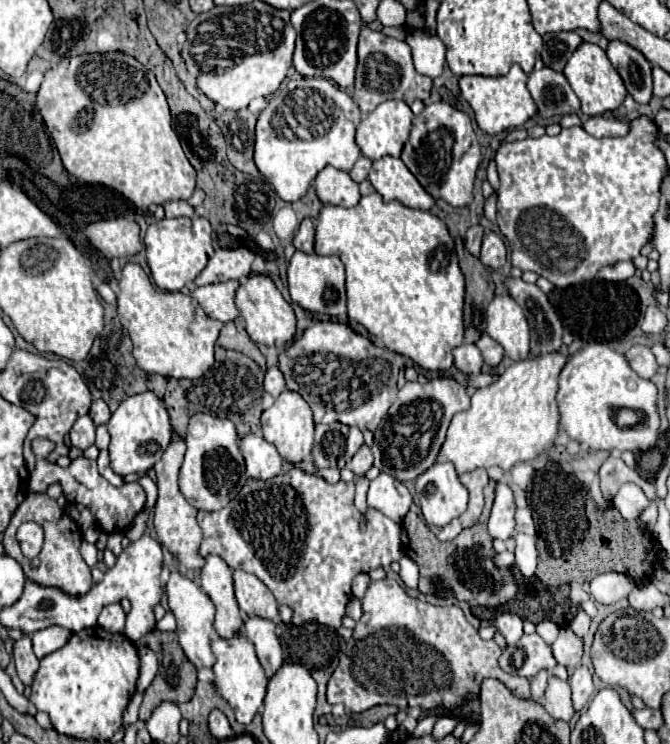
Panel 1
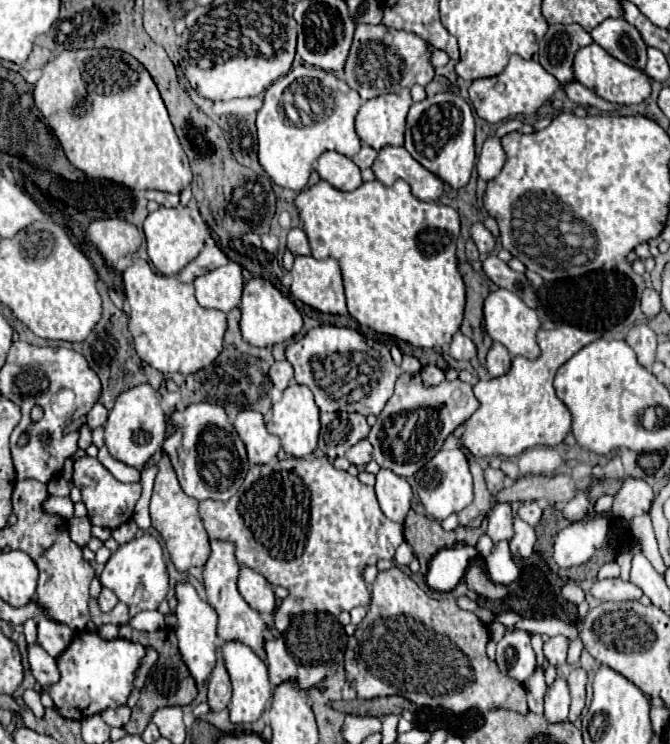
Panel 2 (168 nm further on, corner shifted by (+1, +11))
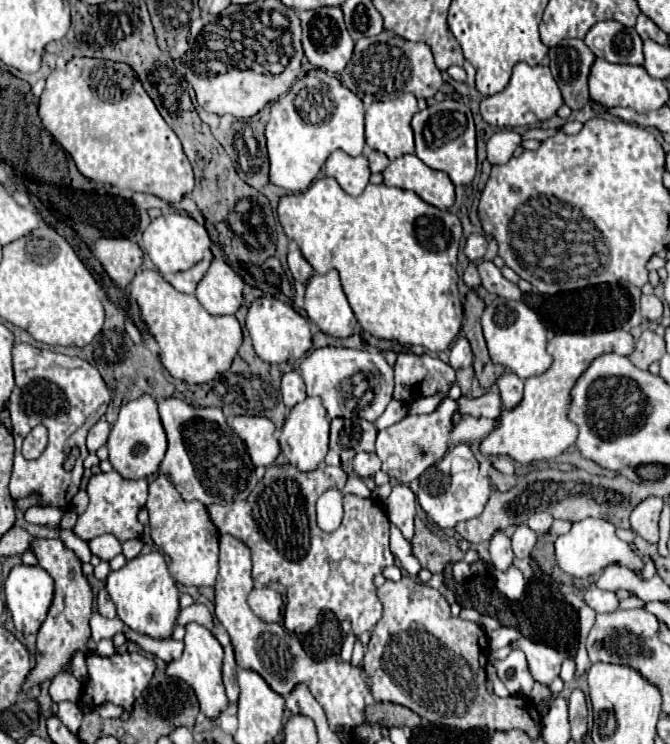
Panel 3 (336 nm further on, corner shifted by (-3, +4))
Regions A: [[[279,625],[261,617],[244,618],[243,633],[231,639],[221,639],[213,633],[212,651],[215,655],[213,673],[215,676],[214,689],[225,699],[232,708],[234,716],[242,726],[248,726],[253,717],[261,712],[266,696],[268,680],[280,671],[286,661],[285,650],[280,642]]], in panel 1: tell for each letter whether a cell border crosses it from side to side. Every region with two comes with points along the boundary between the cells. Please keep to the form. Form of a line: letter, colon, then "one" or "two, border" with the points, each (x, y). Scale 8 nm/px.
A: two, border (243, 633), (254, 646), (258, 661), (262, 666), (264, 675), (268, 679)

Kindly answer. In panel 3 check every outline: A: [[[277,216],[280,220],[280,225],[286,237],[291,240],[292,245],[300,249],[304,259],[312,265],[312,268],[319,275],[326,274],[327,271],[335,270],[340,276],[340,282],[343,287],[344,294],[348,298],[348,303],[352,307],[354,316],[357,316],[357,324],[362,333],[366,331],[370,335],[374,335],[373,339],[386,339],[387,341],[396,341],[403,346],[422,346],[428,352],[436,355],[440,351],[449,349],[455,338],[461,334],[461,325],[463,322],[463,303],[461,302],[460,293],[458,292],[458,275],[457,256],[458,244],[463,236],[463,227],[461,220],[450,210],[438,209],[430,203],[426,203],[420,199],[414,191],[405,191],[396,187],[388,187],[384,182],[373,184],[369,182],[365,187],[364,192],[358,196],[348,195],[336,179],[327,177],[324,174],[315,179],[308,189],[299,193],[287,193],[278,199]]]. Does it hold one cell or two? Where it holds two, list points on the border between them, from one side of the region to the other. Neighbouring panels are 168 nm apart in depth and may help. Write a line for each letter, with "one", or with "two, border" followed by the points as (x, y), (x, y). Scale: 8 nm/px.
A: one

